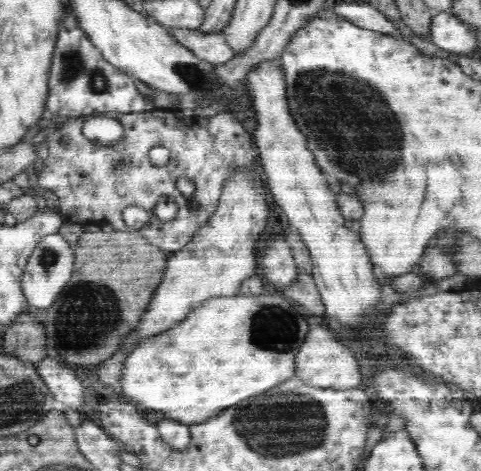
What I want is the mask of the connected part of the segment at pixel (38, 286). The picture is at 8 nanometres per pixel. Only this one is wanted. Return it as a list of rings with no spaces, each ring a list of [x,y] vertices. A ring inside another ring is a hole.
[[[59,233],[47,234],[42,237],[34,252],[29,256],[22,278],[21,289],[27,298],[29,306],[34,308],[48,308],[56,302],[62,288],[68,284],[74,272],[74,252],[70,244]]]

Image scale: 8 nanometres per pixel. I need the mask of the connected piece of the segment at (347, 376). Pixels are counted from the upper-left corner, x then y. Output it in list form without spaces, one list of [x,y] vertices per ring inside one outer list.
[[[309,326],[308,334],[295,358],[295,376],[304,384],[316,388],[346,390],[360,386],[358,357],[336,336],[336,332],[326,326]]]

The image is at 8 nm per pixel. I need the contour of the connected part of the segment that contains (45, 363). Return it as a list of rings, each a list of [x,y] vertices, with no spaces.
[[[46,358],[38,363],[38,374],[52,392],[55,400],[68,408],[78,408],[84,404],[84,386],[74,370],[66,368],[62,362]]]

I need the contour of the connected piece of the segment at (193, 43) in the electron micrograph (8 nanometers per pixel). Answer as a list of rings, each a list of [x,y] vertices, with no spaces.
[[[168,27],[167,30],[179,44],[186,46],[202,61],[216,66],[226,64],[226,62],[235,58],[234,51],[230,49],[228,41],[226,41],[226,35],[223,32],[204,34],[198,32],[197,29],[171,27]]]

